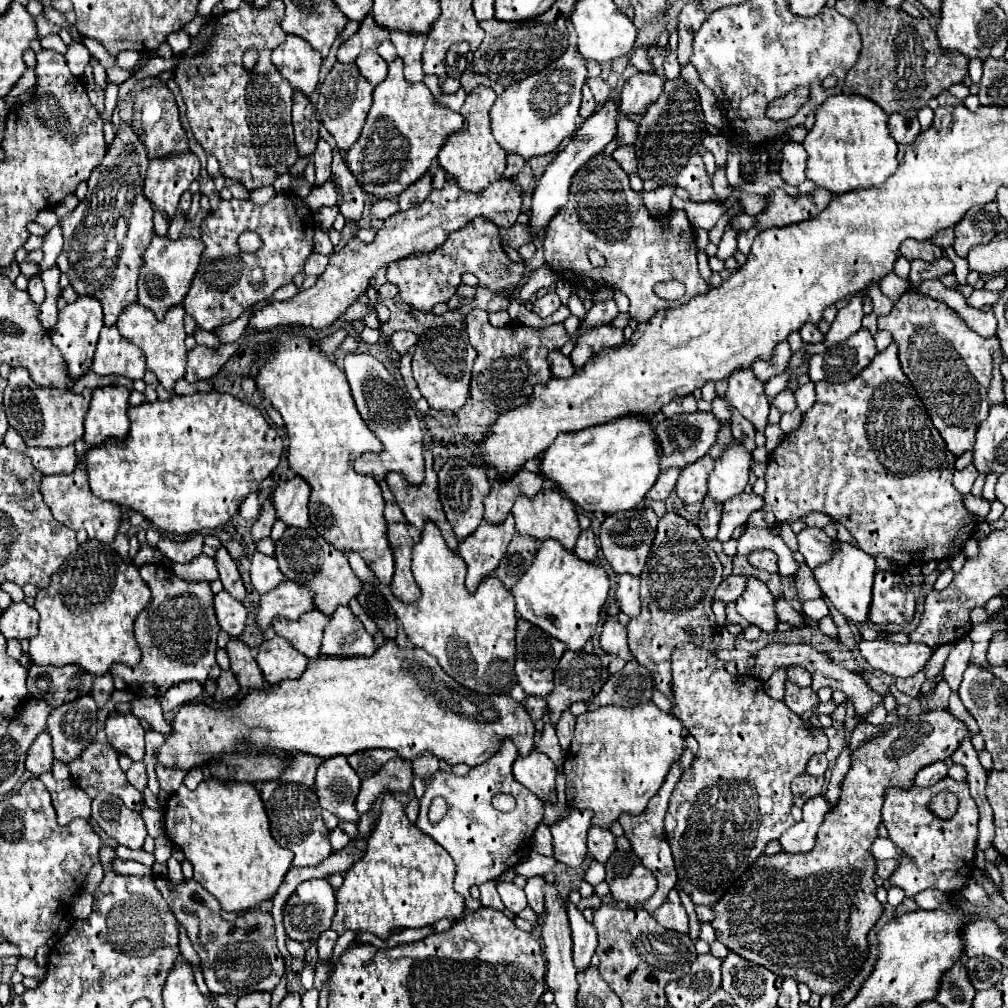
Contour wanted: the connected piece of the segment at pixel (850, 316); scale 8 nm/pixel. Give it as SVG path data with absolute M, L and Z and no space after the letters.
M863 292L859 296L851 296L849 304L837 312L837 318L831 324L831 330L825 334L825 344L831 346L835 342L845 340L853 332L861 328L861 318L863 318Z

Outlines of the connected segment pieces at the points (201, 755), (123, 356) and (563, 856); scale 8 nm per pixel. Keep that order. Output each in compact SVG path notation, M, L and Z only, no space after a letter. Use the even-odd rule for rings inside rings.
M387 640L381 648L375 650L373 656L349 656L349 658L341 658L341 656L315 656L315 660L309 660L307 670L303 672L301 678L297 680L283 680L281 684L269 684L263 690L253 690L251 694L243 696L235 706L229 708L211 708L207 704L183 704L171 722L171 732L165 734L165 742L163 746L159 746L155 750L155 760L161 766L167 768L181 768L181 770L191 770L191 768L201 768L203 764L207 764L207 760L215 760L215 756L223 756L229 748L241 746L241 744L249 744L255 748L277 748L277 750L285 750L285 752L307 752L307 754L315 754L321 758L331 758L331 756L351 756L353 752L359 750L369 750L369 748L389 748L395 750L403 760L413 760L423 752L433 752L437 758L445 758L449 764L459 764L459 762L467 762L469 766L477 766L483 760L487 760L493 752L497 752L499 748L499 740L501 738L511 738L519 750L521 756L527 756L533 750L533 720L529 718L529 714L525 712L521 702L515 702L511 696L503 694L503 696L487 696L487 694L477 694L471 692L467 688L463 688L461 684L457 684L451 676L447 676L443 672L443 668L439 668L439 662L429 656L427 652L421 652L421 648L399 648L395 640Z
M105 326L99 334L99 344L93 358L93 372L105 376L125 376L125 378L143 378L145 374L143 352L135 348L129 340L119 336L117 326Z
M571 808L569 814L551 826L553 856L571 868L577 868L587 854L587 830L591 826L593 812Z

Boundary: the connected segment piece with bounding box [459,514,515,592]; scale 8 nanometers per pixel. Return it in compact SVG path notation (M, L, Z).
M509 514L503 524L487 524L487 520L483 520L467 540L459 542L459 554L467 562L469 592L475 592L479 582L499 566L513 534L515 524Z

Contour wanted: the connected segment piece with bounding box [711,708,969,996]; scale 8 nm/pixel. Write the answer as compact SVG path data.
M943 708L901 718L893 728L857 748L851 754L851 768L841 784L841 800L831 812L827 812L817 832L815 848L803 856L783 850L773 856L759 856L759 860L755 860L755 864L747 868L747 872L739 876L735 884L731 884L725 896L711 906L715 912L711 926L715 928L717 940L747 960L759 960L761 966L775 972L777 976L791 976L797 982L807 984L815 994L839 994L851 982L851 962L855 978L867 956L865 944L861 944L861 940L855 936L867 936L883 912L883 906L875 898L875 860L869 854L869 846L877 838L877 828L881 824L883 790L887 786L911 788L913 776L919 768L937 760L945 760L967 736L967 724Z

